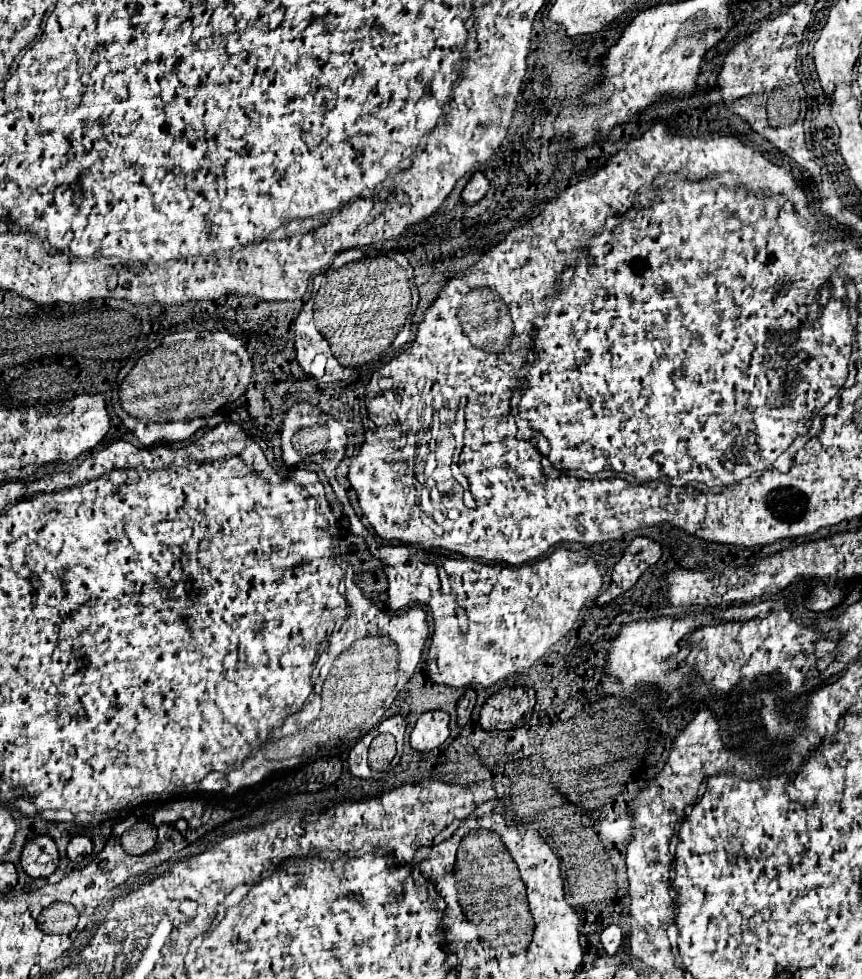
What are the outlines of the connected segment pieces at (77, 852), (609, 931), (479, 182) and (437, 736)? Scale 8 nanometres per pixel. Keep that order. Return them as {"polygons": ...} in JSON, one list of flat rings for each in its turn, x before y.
{"polygons":[[[77,835,70,840,66,855,74,862,81,862,87,855,93,852,93,843,91,839,84,835]],[[607,926,601,934,601,942,603,942,603,948,607,950,607,954,615,954,623,944,621,928,619,926]],[[475,172,463,190,463,200,467,204,475,204,485,196,487,190,489,190,489,180,485,178,483,172]],[[433,710,419,716,413,732,411,746,415,750,433,750,449,738,449,714,445,710]]]}

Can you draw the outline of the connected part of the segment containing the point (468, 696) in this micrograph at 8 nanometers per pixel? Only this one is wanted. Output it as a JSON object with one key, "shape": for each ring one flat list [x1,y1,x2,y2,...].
{"shape":[[467,690,461,698,459,698,459,702,457,702,457,716,459,716,459,726,465,726,467,722,469,722,469,718,471,718,471,710,473,710,473,706,475,706,475,690]]}

